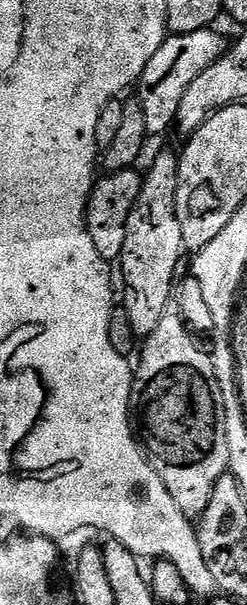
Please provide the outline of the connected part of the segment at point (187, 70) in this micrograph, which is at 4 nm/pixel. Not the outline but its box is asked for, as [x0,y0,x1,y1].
[138,29,226,136]

